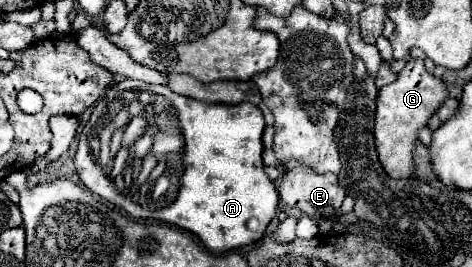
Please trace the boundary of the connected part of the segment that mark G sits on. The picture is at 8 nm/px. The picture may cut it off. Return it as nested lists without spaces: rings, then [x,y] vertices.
[[[409,59],[399,77],[379,89],[377,111],[375,111],[375,147],[379,163],[385,173],[393,179],[407,179],[413,173],[413,145],[417,141],[417,131],[427,125],[429,117],[439,109],[439,105],[449,97],[445,83],[429,75],[423,67],[423,59]]]

